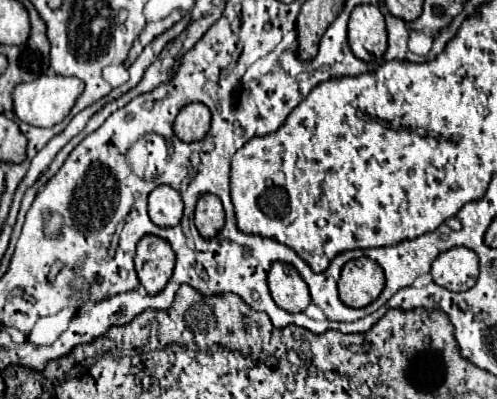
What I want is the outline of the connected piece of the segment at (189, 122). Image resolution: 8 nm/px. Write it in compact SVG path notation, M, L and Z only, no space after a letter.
M203 103L185 105L175 117L173 131L181 141L199 141L207 135L211 127L211 111Z

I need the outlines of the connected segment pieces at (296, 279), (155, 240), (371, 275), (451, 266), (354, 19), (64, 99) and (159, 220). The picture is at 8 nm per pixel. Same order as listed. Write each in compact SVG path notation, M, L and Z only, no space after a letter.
M275 261L269 269L267 281L271 297L281 309L297 313L311 303L309 289L293 265Z
M145 235L137 243L137 255L135 255L135 271L147 293L155 295L159 293L175 267L175 253L171 245L157 237L157 235Z
M369 257L349 261L341 269L339 299L349 307L365 307L379 297L385 287L383 269Z
M467 247L443 251L431 265L431 277L449 291L467 291L479 277L479 257Z
M357 5L349 17L349 45L363 61L381 61L387 51L387 29L379 7Z
M41 75L35 81L21 83L17 85L17 89L13 89L13 111L23 123L29 123L35 127L53 127L69 115L81 91L83 91L83 81L77 77Z
M157 185L149 193L149 217L159 227L179 225L183 215L183 201L179 191L169 185Z

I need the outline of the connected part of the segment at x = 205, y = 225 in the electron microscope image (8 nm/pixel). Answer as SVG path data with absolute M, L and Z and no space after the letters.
M205 193L197 199L195 205L195 227L203 237L215 237L225 225L225 213L221 199L217 195Z

